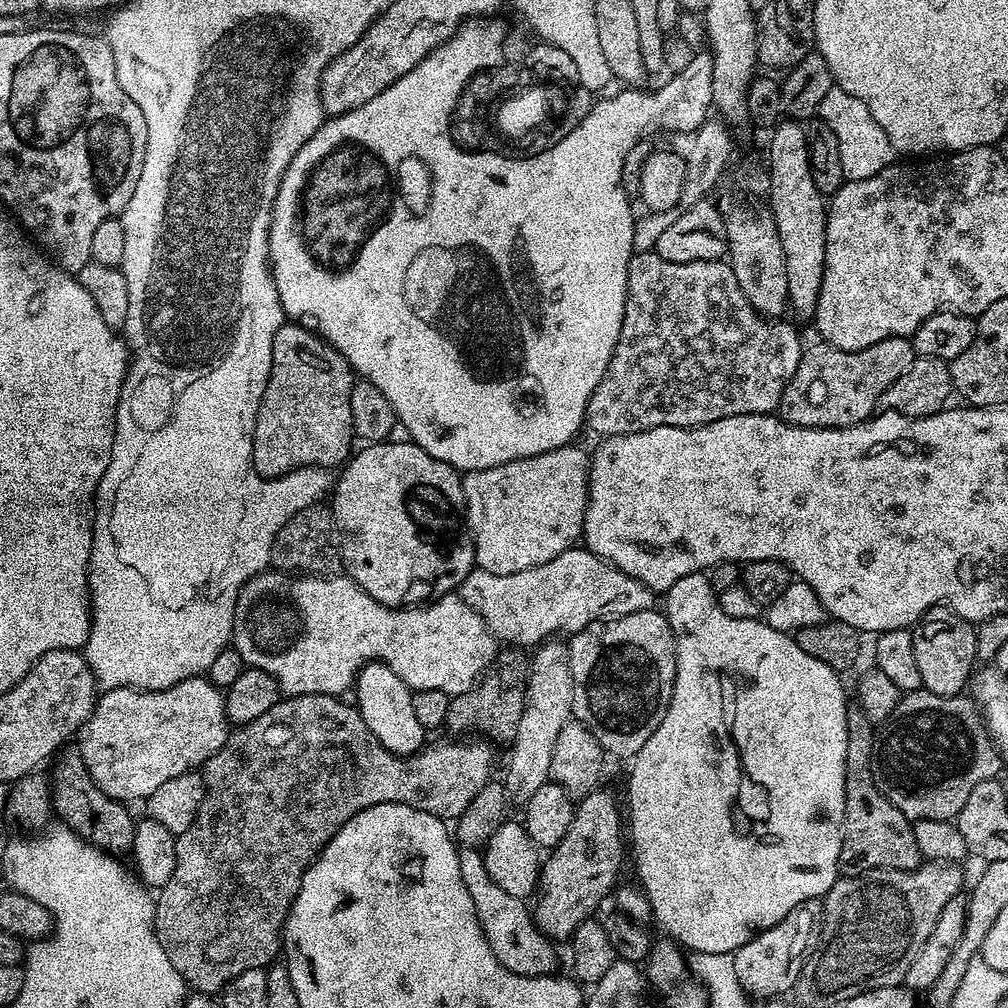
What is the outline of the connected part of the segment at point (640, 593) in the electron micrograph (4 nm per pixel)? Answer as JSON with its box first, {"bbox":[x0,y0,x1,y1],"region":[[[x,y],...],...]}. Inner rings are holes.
{"bbox":[458,546,658,646],"region":[[[584,546],[567,548],[562,554],[558,554],[558,558],[550,558],[550,562],[542,562],[542,566],[530,566],[530,570],[518,570],[518,574],[490,574],[490,570],[482,570],[481,568],[475,567],[472,569],[470,575],[460,584],[458,595],[461,600],[466,602],[466,606],[473,608],[484,619],[486,626],[492,631],[497,641],[504,643],[505,640],[508,644],[532,644],[531,646],[539,646],[545,640],[555,637],[557,634],[564,634],[560,632],[568,632],[567,634],[580,632],[583,629],[580,627],[580,624],[586,627],[588,624],[593,624],[596,620],[617,620],[626,614],[634,614],[638,610],[646,610],[647,608],[653,607],[658,600],[657,593],[653,592],[651,588],[648,588],[634,578],[630,578],[622,570],[618,570],[600,556],[595,556]]]}

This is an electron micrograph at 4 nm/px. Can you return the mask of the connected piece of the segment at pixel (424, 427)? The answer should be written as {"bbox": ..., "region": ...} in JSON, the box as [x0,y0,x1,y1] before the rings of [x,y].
{"bbox":[266,15,714,474],"region":[[[491,15],[465,20],[453,32],[452,37],[439,44],[426,58],[422,58],[422,62],[418,62],[418,66],[414,66],[414,70],[410,70],[405,76],[398,78],[398,82],[394,82],[389,88],[382,90],[382,94],[370,98],[370,102],[366,102],[362,106],[351,108],[349,112],[341,112],[325,119],[319,130],[298,150],[298,154],[290,162],[290,166],[284,169],[284,177],[280,179],[280,187],[276,189],[274,199],[271,201],[271,204],[273,204],[272,212],[270,208],[270,223],[266,228],[268,233],[268,262],[272,270],[272,281],[278,290],[278,298],[282,302],[285,317],[296,322],[307,322],[333,348],[336,348],[344,355],[346,362],[352,367],[353,373],[359,379],[368,380],[374,386],[378,386],[378,390],[382,390],[382,394],[386,394],[390,406],[394,406],[394,414],[399,427],[408,431],[407,439],[411,443],[422,446],[422,450],[426,450],[426,454],[438,458],[438,462],[446,462],[450,467],[464,474],[486,470],[490,466],[530,458],[538,454],[546,454],[550,450],[567,448],[575,441],[572,439],[579,434],[580,428],[582,432],[585,427],[584,415],[586,414],[586,406],[590,402],[590,394],[594,394],[598,382],[602,382],[602,378],[610,366],[610,358],[614,354],[614,346],[618,342],[618,334],[622,330],[622,318],[626,310],[626,290],[628,289],[626,278],[628,277],[630,258],[634,254],[634,230],[636,229],[637,217],[632,216],[633,201],[622,186],[622,162],[626,162],[626,154],[630,154],[630,150],[634,150],[636,143],[645,135],[644,128],[661,128],[664,132],[680,131],[691,134],[697,132],[704,125],[705,120],[709,119],[710,109],[713,107],[712,91],[710,90],[710,82],[714,82],[712,53],[708,50],[700,50],[693,55],[690,66],[686,66],[686,70],[671,73],[668,79],[672,80],[666,81],[661,88],[656,88],[653,92],[624,90],[628,92],[620,92],[617,96],[602,101],[601,104],[600,101],[593,103],[590,111],[577,124],[571,125],[567,129],[568,133],[565,136],[561,135],[554,146],[550,146],[546,150],[541,152],[533,151],[532,156],[513,154],[508,160],[500,160],[500,156],[460,156],[460,152],[455,152],[452,149],[452,144],[448,144],[448,136],[444,136],[444,120],[448,120],[448,108],[452,108],[452,100],[456,100],[456,92],[460,92],[460,84],[464,84],[464,76],[468,76],[468,72],[472,72],[472,68],[478,67],[478,62],[491,62],[496,60],[496,56],[506,56],[504,24],[496,19],[495,15]]]}

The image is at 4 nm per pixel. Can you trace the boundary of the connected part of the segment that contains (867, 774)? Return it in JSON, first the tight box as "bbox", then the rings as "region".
{"bbox":[839,706,922,876],"region":[[[858,706],[849,707],[846,718],[846,802],[844,803],[844,837],[839,871],[846,876],[860,876],[875,868],[918,868],[922,857],[914,842],[913,821],[904,817],[876,785],[874,757],[876,728]]]}

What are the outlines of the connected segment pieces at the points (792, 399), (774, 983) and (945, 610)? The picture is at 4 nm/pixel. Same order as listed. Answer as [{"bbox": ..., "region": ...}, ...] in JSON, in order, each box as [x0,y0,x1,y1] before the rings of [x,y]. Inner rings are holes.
[{"bbox":[778,336,918,428],"region":[[[891,336],[857,352],[815,343],[801,351],[798,370],[790,378],[778,409],[780,419],[799,428],[849,428],[869,419],[877,411],[880,395],[918,358],[906,336]]]},{"bbox":[734,899,823,998],"region":[[[823,899],[807,900],[794,906],[794,910],[790,910],[782,922],[757,932],[754,938],[750,938],[750,942],[743,944],[734,953],[734,974],[738,974],[738,982],[744,987],[745,993],[752,998],[780,998],[791,993],[804,964],[816,950],[823,925]]]},{"bbox":[911,606,978,696],"region":[[[947,606],[931,608],[922,614],[922,618],[911,629],[911,634],[914,638],[914,659],[918,661],[918,674],[922,674],[921,689],[943,696],[961,695],[967,689],[964,687],[968,679],[971,676],[973,679],[978,664],[973,621],[964,620]]]}]

